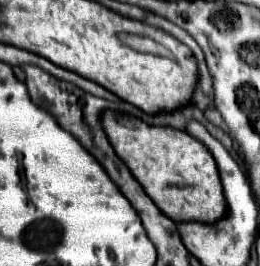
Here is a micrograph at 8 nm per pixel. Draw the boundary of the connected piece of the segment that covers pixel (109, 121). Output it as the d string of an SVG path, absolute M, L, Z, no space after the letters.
M112 111L102 113L102 129L108 141L124 165L132 171L134 179L142 183L146 195L168 215L178 221L204 221L214 223L226 211L226 201L222 195L222 185L214 157L198 139L186 131L174 127L148 125L132 115L116 115Z

